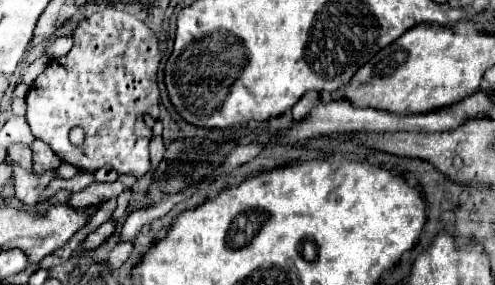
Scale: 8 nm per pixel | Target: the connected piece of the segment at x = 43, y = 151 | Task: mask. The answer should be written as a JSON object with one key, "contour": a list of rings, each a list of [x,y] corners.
{"contour":[[[36,139],[32,145],[32,151],[34,151],[34,173],[42,173],[46,169],[58,169],[64,161],[60,155],[56,155],[48,143]]]}

